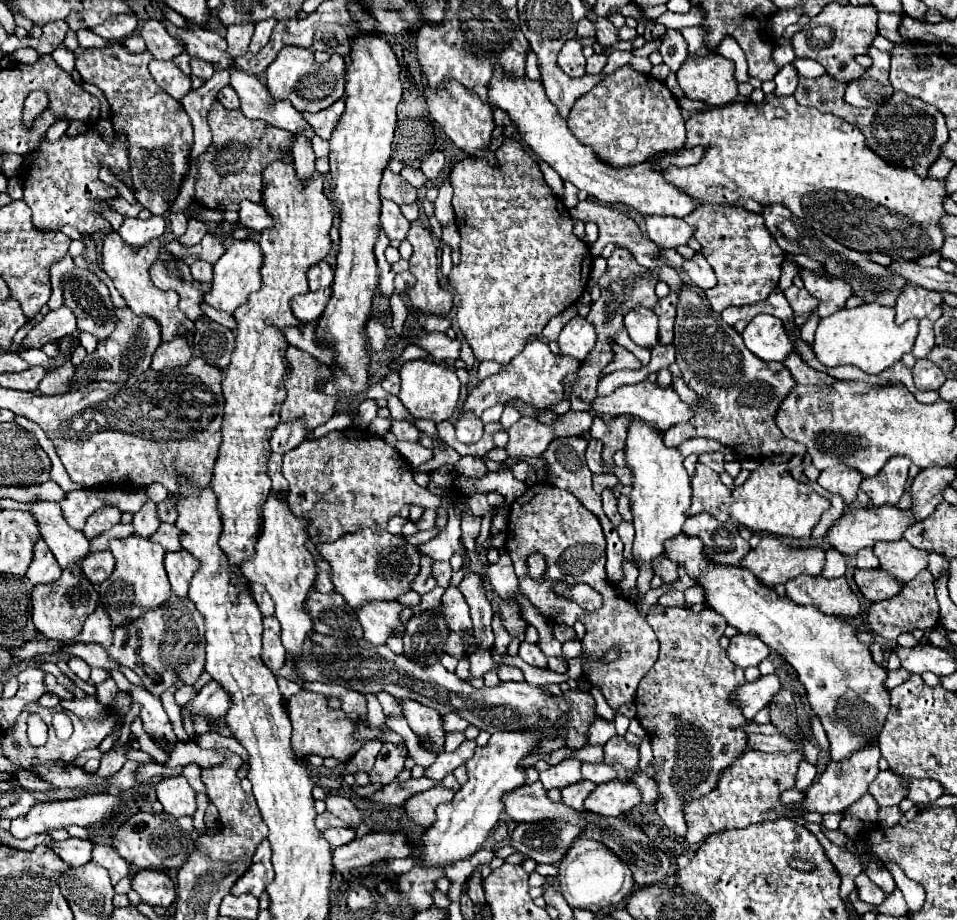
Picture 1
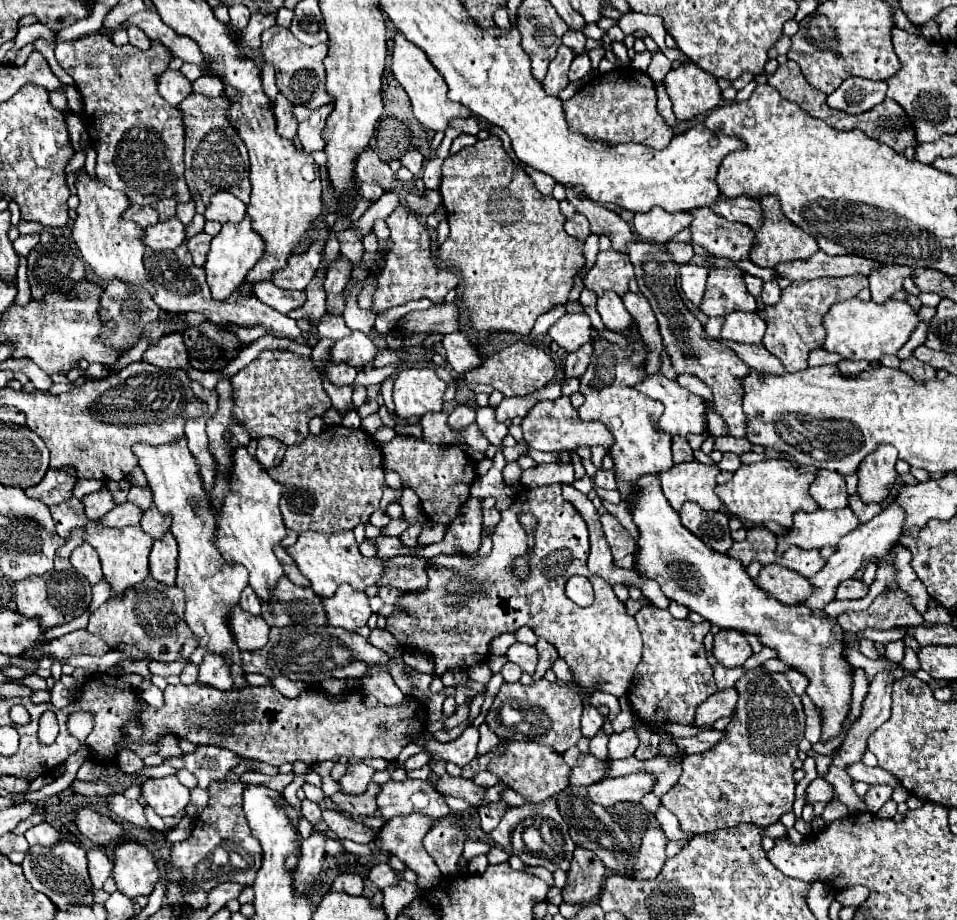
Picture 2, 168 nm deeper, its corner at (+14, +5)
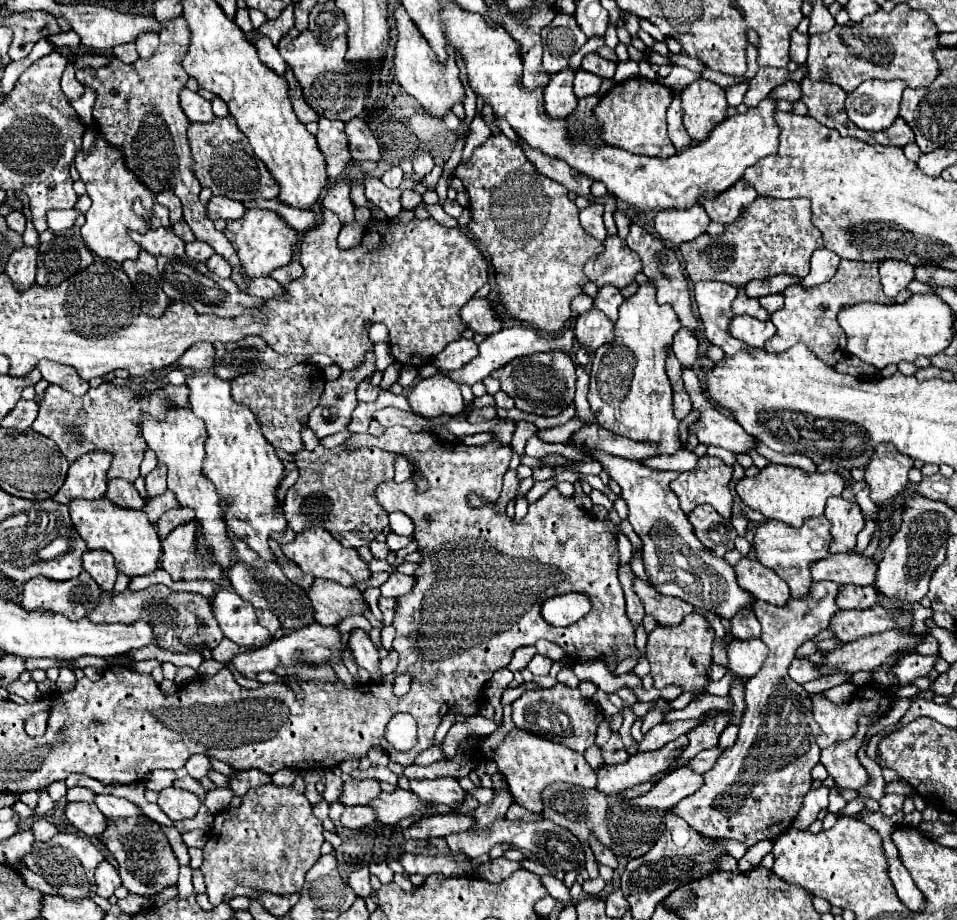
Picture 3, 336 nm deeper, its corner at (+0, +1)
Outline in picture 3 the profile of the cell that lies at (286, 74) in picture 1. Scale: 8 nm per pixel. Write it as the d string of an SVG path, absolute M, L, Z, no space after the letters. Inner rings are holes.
M304 30L298 38L292 38L290 34L286 34L280 40L278 50L282 58L288 62L288 66L292 68L296 80L300 82L306 104L316 114L326 116L326 118L340 118L344 122L364 114L364 98L368 96L370 78L368 78L368 72L346 62L344 58L346 56L346 36L336 38L328 46L320 46L316 42L316 36L310 30Z

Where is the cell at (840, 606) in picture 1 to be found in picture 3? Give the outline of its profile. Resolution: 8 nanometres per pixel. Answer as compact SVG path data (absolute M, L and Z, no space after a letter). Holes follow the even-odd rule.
M742 558L734 566L738 584L754 594L758 600L770 602L774 606L786 606L790 600L790 588L788 584L770 568L762 566L760 562L752 562L748 558Z

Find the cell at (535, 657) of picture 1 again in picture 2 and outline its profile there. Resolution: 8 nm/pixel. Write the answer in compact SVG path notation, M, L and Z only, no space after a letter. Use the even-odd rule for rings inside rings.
M516 642L514 646L510 646L508 650L508 660L518 664L524 672L528 674L534 674L536 670L536 664L538 664L538 654L536 654L536 648L534 646L528 646L528 644L520 644Z

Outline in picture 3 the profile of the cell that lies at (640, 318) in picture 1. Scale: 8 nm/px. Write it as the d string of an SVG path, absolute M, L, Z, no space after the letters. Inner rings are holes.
M602 286L598 290L598 296L594 298L594 306L598 310L602 310L612 322L616 322L618 318L618 306L624 302L626 298L620 294L620 290L616 286Z

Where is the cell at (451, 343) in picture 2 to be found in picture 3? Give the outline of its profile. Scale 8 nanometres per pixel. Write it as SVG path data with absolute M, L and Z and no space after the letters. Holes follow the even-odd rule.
M526 326L502 328L500 332L486 336L486 338L478 344L478 356L472 358L472 362L468 362L468 364L466 364L464 368L460 368L458 372L444 372L444 374L452 376L452 380L456 380L456 382L464 382L464 384L470 384L470 386L472 386L472 384L484 380L486 376L490 376L494 370L500 370L502 366L506 366L506 364L512 362L514 358L528 356L528 354L536 354L536 352L544 352L544 350L570 352L570 350L572 350L572 344L574 344L574 334L572 334L572 330L566 330L562 336L558 336L558 338L554 340L554 338L542 336L542 334L538 334L536 330L526 328Z

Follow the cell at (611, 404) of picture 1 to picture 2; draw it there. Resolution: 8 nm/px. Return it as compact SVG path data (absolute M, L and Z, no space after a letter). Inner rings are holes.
M662 374L646 376L644 382L636 384L636 390L648 398L660 400L666 410L658 420L658 428L670 436L704 434L708 430L706 404L700 396L678 386L676 380L668 380Z

